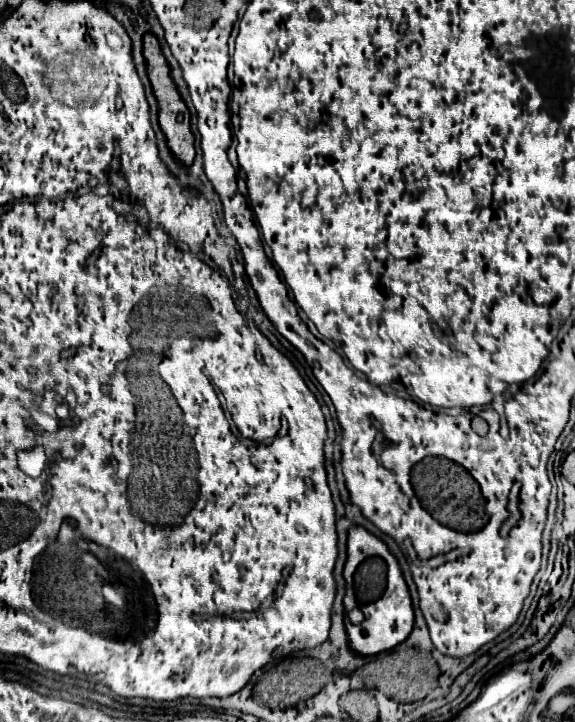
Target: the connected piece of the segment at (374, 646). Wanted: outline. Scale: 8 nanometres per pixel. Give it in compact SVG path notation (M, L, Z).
M354 526L348 532L348 558L342 574L346 580L344 612L348 612L350 594L352 594L350 590L354 590L356 606L364 614L364 620L358 626L352 624L344 626L348 632L348 646L352 648L352 652L356 652L358 656L374 656L404 642L414 622L412 600L408 594L408 586L402 578L402 572L398 568L398 562L394 560L386 544L378 540L374 534L370 534L368 530Z

